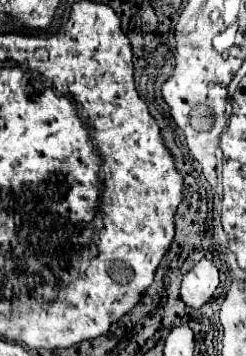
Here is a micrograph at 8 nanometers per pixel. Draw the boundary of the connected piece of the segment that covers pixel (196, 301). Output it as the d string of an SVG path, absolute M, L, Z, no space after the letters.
M202 259L182 279L182 301L192 309L200 309L206 301L212 299L218 285L218 267L212 261Z

